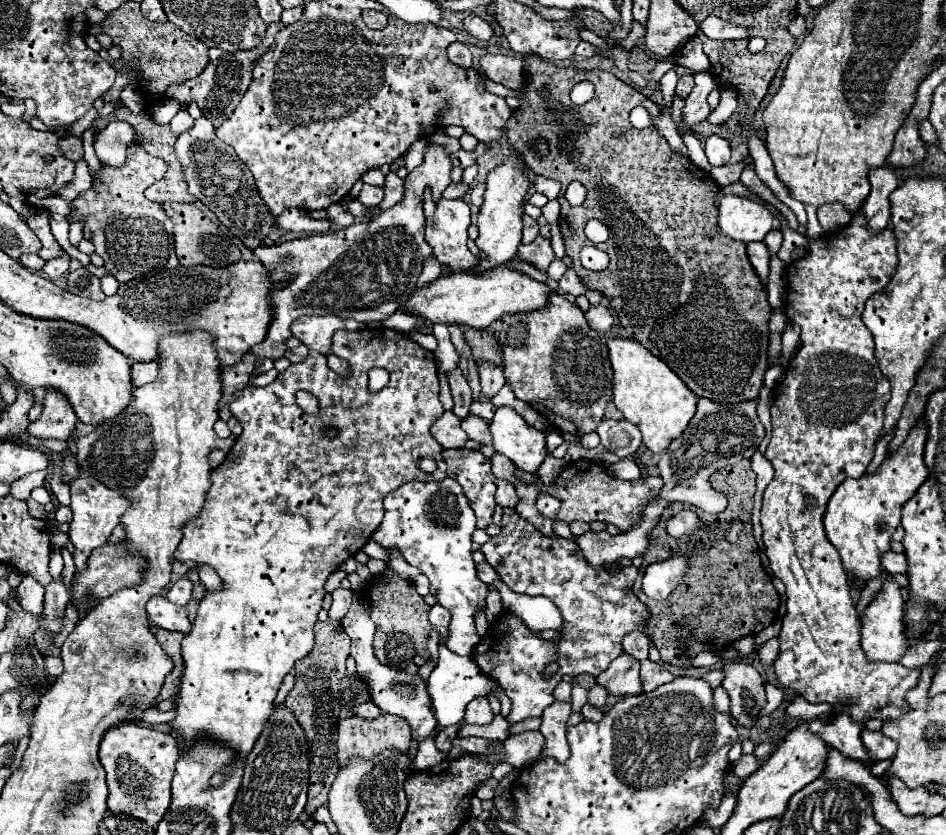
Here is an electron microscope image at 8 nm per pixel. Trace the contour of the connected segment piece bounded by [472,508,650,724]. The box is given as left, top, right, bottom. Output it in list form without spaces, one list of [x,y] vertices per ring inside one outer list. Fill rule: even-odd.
[[[510,508],[504,510],[500,534],[486,542],[480,550],[486,556],[486,562],[494,566],[502,582],[512,592],[546,596],[562,614],[560,642],[552,642],[542,640],[540,632],[526,628],[516,614],[504,610],[496,622],[490,624],[486,636],[472,652],[472,660],[478,668],[496,680],[512,700],[512,712],[508,716],[510,724],[528,716],[542,716],[542,710],[552,704],[552,692],[562,676],[598,676],[604,672],[610,662],[622,654],[622,638],[650,620],[648,606],[632,592],[638,568],[630,564],[620,570],[606,568],[606,572],[596,572],[598,568],[590,568],[590,564],[586,564],[586,558],[574,540],[542,536],[530,522],[522,520],[518,512]],[[492,642],[502,642],[500,650],[494,654]],[[551,662],[558,663],[558,672],[550,680],[544,680],[542,670]]]

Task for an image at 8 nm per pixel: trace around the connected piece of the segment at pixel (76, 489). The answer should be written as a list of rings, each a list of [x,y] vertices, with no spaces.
[[[78,476],[76,480],[72,480],[70,482],[70,492],[72,492],[70,508],[74,512],[74,520],[70,522],[70,540],[76,548],[74,564],[76,564],[76,570],[84,570],[90,552],[94,548],[106,544],[112,530],[118,526],[120,516],[128,510],[130,500],[126,496],[122,496],[120,492],[110,490],[108,486],[104,486],[100,480],[96,480],[92,476]]]

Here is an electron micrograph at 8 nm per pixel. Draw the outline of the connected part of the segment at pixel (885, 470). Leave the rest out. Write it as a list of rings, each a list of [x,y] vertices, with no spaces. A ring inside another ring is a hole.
[[[918,418],[904,444],[896,452],[888,454],[874,474],[864,474],[856,480],[846,478],[828,502],[824,514],[828,540],[836,546],[844,570],[852,572],[860,580],[876,578],[882,572],[880,556],[890,550],[890,536],[900,526],[900,510],[928,480],[928,468],[924,464],[926,438],[928,426],[924,418]]]

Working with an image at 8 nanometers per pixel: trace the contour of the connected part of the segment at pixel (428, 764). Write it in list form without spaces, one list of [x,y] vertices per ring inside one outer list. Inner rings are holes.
[[[436,726],[436,730],[434,730],[434,736],[430,736],[430,740],[424,740],[420,746],[418,746],[418,754],[416,754],[416,758],[414,758],[414,768],[416,770],[428,770],[428,768],[432,768],[432,766],[436,766],[436,764],[440,764],[442,760],[446,760],[448,758],[448,752],[442,752],[442,750],[438,750],[436,748],[436,734],[438,734],[438,728],[440,726]]]

